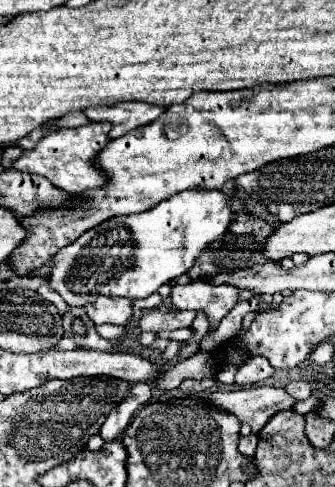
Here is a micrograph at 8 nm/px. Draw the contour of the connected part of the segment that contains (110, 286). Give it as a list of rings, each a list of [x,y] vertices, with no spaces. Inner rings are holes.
[[[190,189],[144,213],[112,217],[112,221],[86,231],[72,245],[60,249],[52,257],[48,273],[50,289],[70,307],[84,305],[84,295],[126,297],[132,301],[146,299],[160,285],[184,275],[212,241],[224,237],[234,219],[234,213],[228,207],[230,197],[232,195],[224,195],[222,191]],[[120,227],[130,231],[126,245],[120,243]]]

